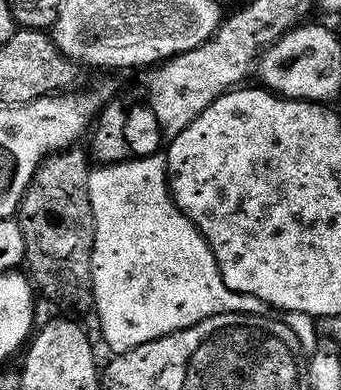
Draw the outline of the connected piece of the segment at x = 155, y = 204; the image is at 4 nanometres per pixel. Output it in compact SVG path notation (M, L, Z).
M138 156L131 160L121 160L118 164L102 164L94 167L89 173L89 197L91 198L91 214L93 215L93 303L97 308L97 320L101 323L101 336L110 349L110 353L116 354L135 350L135 346L143 346L143 342L151 342L155 338L163 338L175 330L183 330L187 326L195 326L195 322L203 322L203 318L223 314L224 312L246 312L256 316L270 315L271 309L259 298L251 294L233 292L223 282L219 274L219 266L215 262L209 244L201 236L201 231L194 226L177 208L173 195L169 192L169 177L165 170L165 157Z

